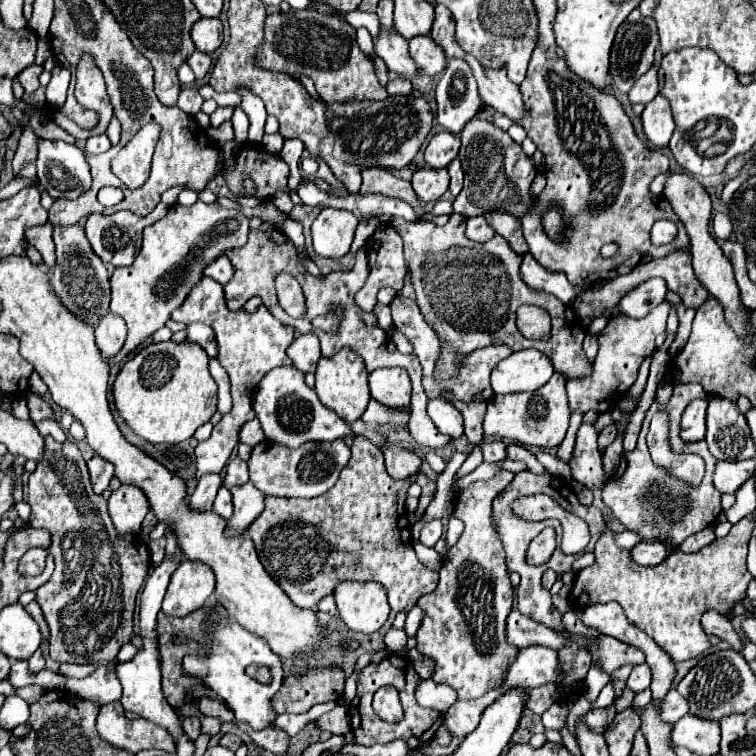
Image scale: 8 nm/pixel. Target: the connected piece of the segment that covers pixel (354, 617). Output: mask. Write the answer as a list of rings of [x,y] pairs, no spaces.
[[[343,582],[339,584],[339,590],[335,590],[335,600],[341,620],[353,632],[363,634],[377,632],[391,610],[383,586],[375,582]]]

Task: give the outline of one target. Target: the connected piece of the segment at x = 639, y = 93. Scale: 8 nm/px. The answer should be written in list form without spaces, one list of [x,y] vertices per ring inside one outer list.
[[[651,68],[649,72],[645,72],[633,84],[633,88],[629,90],[629,100],[631,100],[631,104],[637,104],[637,102],[647,104],[647,102],[651,102],[657,96],[657,92],[659,92],[659,86],[657,86],[657,70]]]

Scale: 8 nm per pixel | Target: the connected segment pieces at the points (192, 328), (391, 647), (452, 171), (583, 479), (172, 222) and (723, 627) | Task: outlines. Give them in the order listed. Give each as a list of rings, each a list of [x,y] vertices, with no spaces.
[[[189,324],[187,326],[187,340],[197,342],[199,346],[203,346],[203,350],[207,352],[209,358],[217,356],[217,342],[215,342],[215,334],[211,330],[211,326],[207,324]]]
[[[391,628],[391,630],[385,634],[383,642],[385,642],[385,646],[387,646],[389,652],[401,652],[401,650],[405,650],[405,646],[407,646],[407,634],[405,634],[403,630]]]
[[[455,158],[455,160],[447,166],[447,170],[449,170],[449,176],[451,176],[449,192],[451,192],[453,196],[457,196],[457,194],[461,192],[461,188],[463,188],[463,168],[461,168],[461,162]]]
[[[581,424],[571,456],[571,480],[587,488],[603,488],[607,474],[603,470],[603,456],[597,448],[597,430],[593,424]]]
[[[197,200],[193,206],[173,204],[169,214],[151,224],[143,232],[143,246],[133,266],[115,268],[111,278],[111,312],[119,314],[127,324],[127,340],[123,348],[109,358],[109,364],[121,362],[145,338],[165,326],[169,314],[183,304],[191,286],[203,276],[203,268],[229,248],[239,248],[247,242],[249,218],[239,210],[227,210],[215,204]]]
[[[705,610],[705,614],[701,616],[701,626],[703,626],[703,632],[707,636],[719,636],[721,640],[729,642],[735,650],[739,650],[743,646],[741,638],[733,630],[729,618],[725,618],[723,614],[719,614],[715,610]]]

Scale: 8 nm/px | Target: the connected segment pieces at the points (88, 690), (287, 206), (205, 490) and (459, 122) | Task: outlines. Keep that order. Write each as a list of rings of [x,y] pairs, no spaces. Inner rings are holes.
[[[113,664],[97,666],[97,670],[83,680],[67,680],[65,688],[79,698],[89,698],[99,704],[115,702],[121,698],[119,678],[115,676]]]
[[[275,192],[275,196],[273,196],[273,204],[281,210],[281,212],[285,212],[285,214],[289,214],[291,210],[293,210],[293,202],[291,202],[291,198],[289,198],[289,194],[287,192]]]
[[[207,474],[207,478],[201,478],[195,492],[189,496],[189,508],[191,510],[211,510],[215,494],[221,486],[219,474]]]
[[[451,58],[437,84],[437,120],[451,132],[459,134],[463,126],[479,112],[481,98],[477,94],[475,78],[463,60]]]

